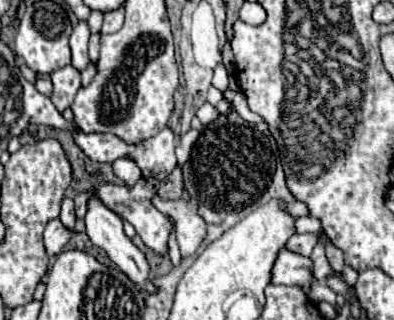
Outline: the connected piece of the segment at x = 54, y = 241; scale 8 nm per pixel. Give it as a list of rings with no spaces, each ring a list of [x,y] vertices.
[[[54,219],[48,223],[46,231],[44,231],[44,245],[50,257],[56,257],[72,239],[72,235],[76,235],[74,229],[68,229],[62,225],[60,219]]]

